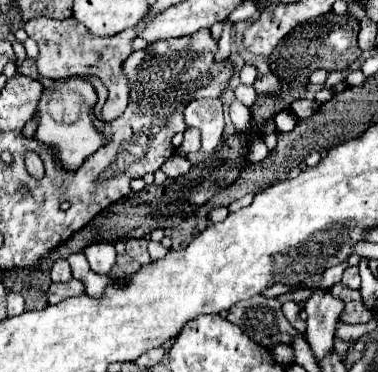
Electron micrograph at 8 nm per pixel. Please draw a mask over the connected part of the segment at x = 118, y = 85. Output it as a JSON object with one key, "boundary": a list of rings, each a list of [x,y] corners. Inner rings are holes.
{"boundary":[[[36,17],[36,19],[26,21],[24,29],[26,29],[28,37],[32,37],[38,43],[38,57],[34,61],[38,65],[40,75],[44,75],[48,79],[68,77],[68,75],[74,75],[74,73],[96,75],[108,89],[108,99],[106,99],[106,105],[102,107],[102,117],[106,121],[114,121],[116,117],[120,117],[126,111],[128,101],[130,101],[130,87],[128,87],[128,77],[124,73],[122,63],[134,51],[132,41],[138,35],[136,27],[132,27],[130,31],[122,31],[114,37],[98,37],[98,35],[90,33],[74,17],[62,19],[62,21]]]}

